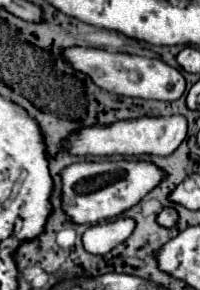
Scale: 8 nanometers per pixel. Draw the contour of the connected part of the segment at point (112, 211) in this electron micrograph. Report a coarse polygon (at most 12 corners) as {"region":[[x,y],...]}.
{"region":[[152,161],[74,163],[62,207],[100,223],[138,205],[166,179]]}

